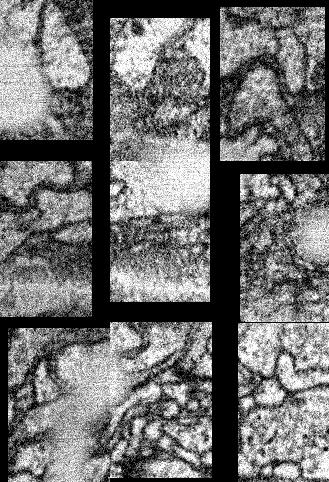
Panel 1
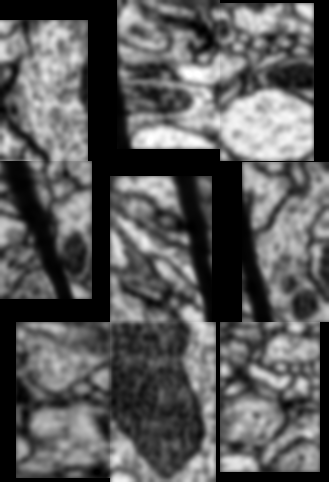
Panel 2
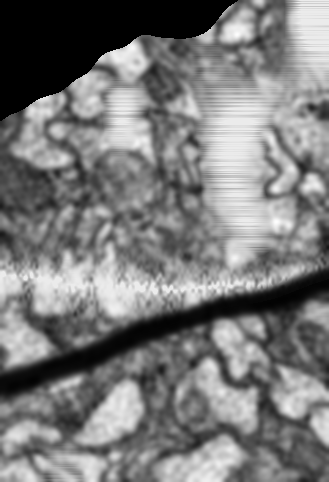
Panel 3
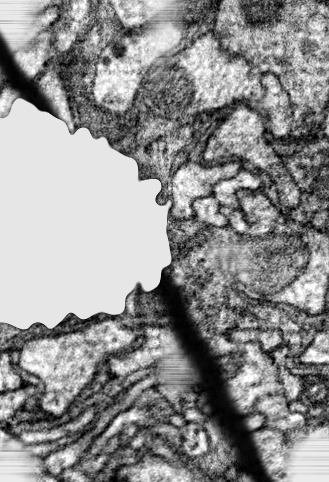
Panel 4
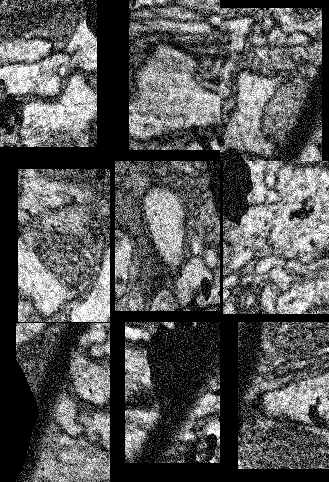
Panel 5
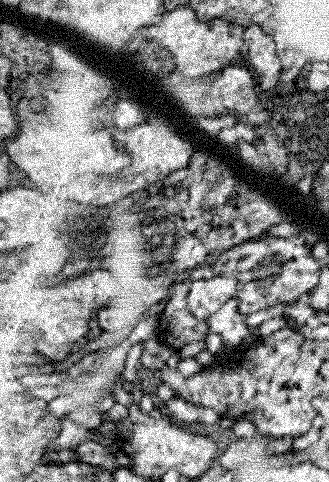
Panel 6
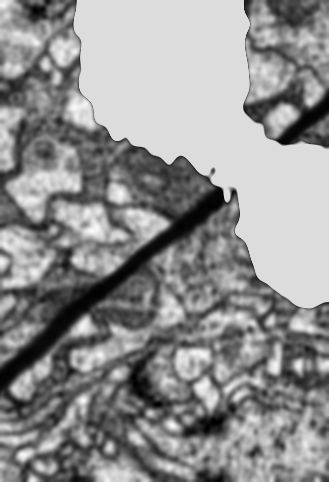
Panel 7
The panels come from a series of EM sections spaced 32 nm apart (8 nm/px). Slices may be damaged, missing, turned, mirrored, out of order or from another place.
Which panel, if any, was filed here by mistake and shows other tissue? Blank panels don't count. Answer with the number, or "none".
2

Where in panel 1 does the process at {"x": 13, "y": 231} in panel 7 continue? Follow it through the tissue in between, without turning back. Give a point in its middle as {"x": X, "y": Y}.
{"x": 0, "y": 235}

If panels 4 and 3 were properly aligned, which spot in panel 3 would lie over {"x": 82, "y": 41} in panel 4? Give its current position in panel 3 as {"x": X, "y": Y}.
{"x": 43, "y": 417}

